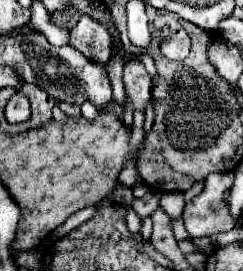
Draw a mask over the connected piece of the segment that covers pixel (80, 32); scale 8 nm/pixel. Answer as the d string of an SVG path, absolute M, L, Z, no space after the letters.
M82 17L70 31L70 45L98 65L106 65L112 55L112 37L108 29L90 17Z

